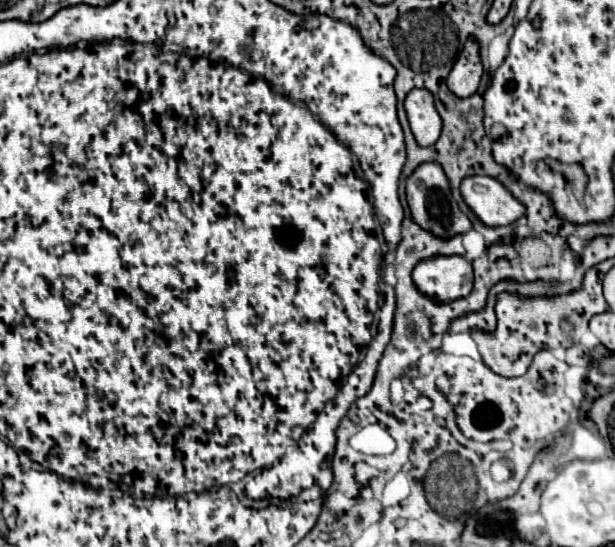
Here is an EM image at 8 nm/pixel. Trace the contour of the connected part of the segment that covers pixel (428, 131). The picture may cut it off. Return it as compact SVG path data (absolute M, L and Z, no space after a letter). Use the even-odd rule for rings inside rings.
M413 89L405 97L405 111L411 131L419 145L433 145L441 133L441 117L435 109L433 95L425 89Z

